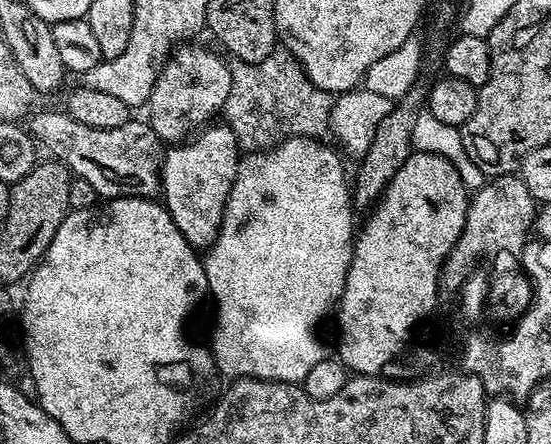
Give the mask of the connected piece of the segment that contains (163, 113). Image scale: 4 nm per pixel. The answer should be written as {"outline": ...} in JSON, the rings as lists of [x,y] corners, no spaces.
{"outline":[[[183,41],[164,59],[157,81],[153,85],[153,93],[149,93],[149,101],[145,108],[145,121],[164,144],[174,145],[192,138],[196,132],[214,120],[211,119],[214,115],[218,116],[222,112],[225,97],[229,95],[231,68],[228,60],[218,50],[215,51],[210,51],[207,47],[198,47],[195,41]]]}

